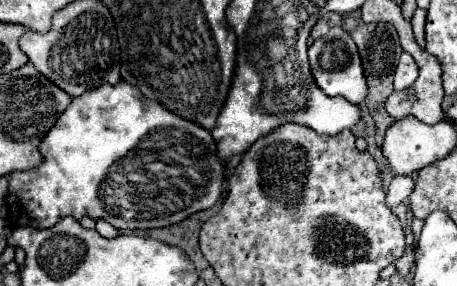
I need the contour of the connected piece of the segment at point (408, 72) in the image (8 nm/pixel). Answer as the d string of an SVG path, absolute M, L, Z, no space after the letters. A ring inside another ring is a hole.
M402 52L396 72L394 72L394 90L410 88L416 82L416 76L418 76L418 64L414 62L414 58L410 54Z

